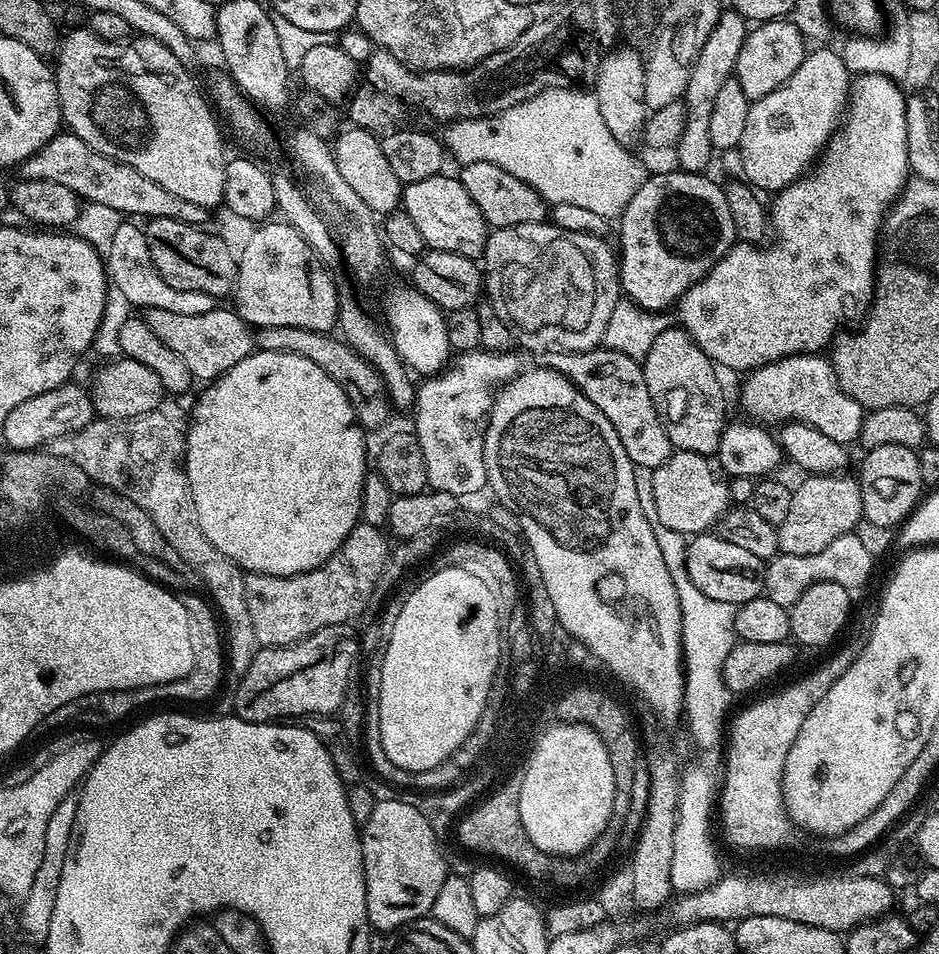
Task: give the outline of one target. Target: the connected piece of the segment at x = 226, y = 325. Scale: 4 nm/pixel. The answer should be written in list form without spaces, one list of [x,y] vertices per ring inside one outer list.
[[[213,306],[206,314],[174,314],[174,310],[147,309],[143,320],[154,330],[159,340],[182,358],[197,381],[217,380],[230,366],[238,366],[254,350],[254,332],[248,323],[231,307]]]

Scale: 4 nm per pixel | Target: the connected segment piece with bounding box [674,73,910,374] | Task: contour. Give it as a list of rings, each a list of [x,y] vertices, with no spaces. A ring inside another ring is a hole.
[[[874,73],[857,75],[850,84],[850,95],[846,115],[842,120],[842,127],[838,134],[833,135],[825,143],[814,167],[805,172],[799,180],[788,184],[785,188],[775,193],[770,200],[770,232],[776,241],[769,248],[760,244],[745,244],[737,242],[707,273],[682,294],[674,305],[674,313],[678,319],[679,327],[694,338],[694,342],[704,351],[713,364],[721,369],[733,368],[736,372],[751,373],[763,364],[773,364],[787,356],[806,356],[809,354],[820,354],[831,345],[838,333],[851,320],[859,321],[872,307],[874,299],[874,285],[876,282],[876,270],[878,267],[878,248],[870,248],[870,242],[878,242],[882,236],[884,217],[887,216],[889,208],[896,202],[897,196],[904,191],[905,184],[910,179],[908,166],[908,155],[906,154],[906,92],[895,79],[886,76],[876,76]]]

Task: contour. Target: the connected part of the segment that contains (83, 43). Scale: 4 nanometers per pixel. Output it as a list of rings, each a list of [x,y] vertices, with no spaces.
[[[80,26],[61,39],[55,53],[54,75],[60,103],[60,119],[67,131],[73,132],[86,146],[98,154],[134,166],[146,178],[156,182],[171,194],[207,210],[220,208],[224,202],[226,155],[224,136],[216,125],[213,105],[200,93],[193,73],[160,41],[137,35],[123,44],[98,38],[87,26]]]

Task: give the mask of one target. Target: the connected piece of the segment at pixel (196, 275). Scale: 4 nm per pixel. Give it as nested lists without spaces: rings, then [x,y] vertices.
[[[154,217],[143,225],[150,258],[162,278],[174,290],[210,294],[213,298],[231,297],[236,290],[237,253],[220,236],[203,232],[200,226],[170,217]]]

